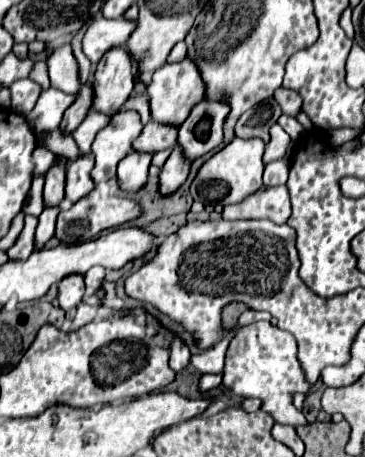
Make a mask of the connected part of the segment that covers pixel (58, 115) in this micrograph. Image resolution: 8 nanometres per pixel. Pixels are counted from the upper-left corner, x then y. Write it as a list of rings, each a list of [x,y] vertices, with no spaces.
[[[56,88],[42,90],[34,110],[30,114],[26,114],[24,118],[28,120],[30,128],[36,134],[46,132],[46,130],[56,130],[60,126],[64,110],[72,104],[74,98],[76,98],[74,94],[66,94],[66,92],[60,92]]]

